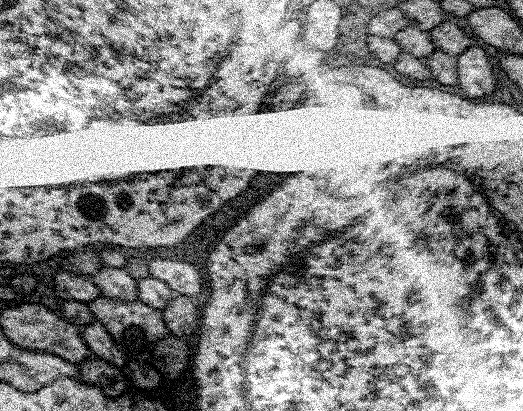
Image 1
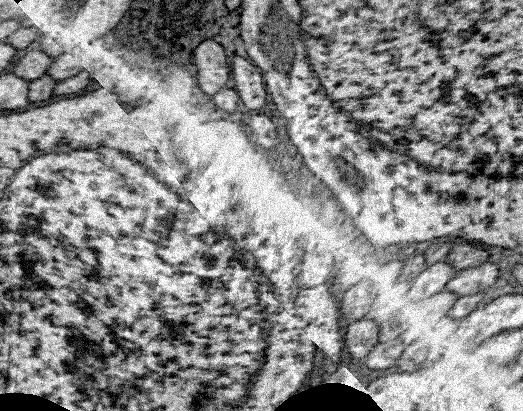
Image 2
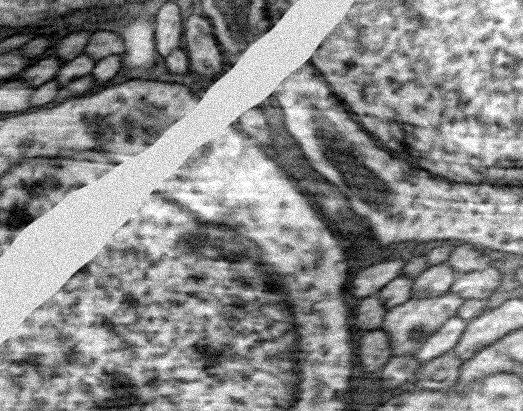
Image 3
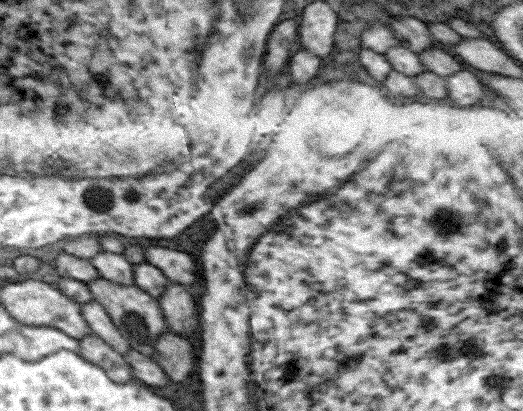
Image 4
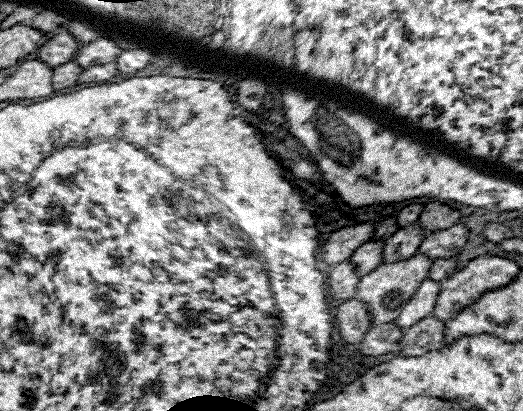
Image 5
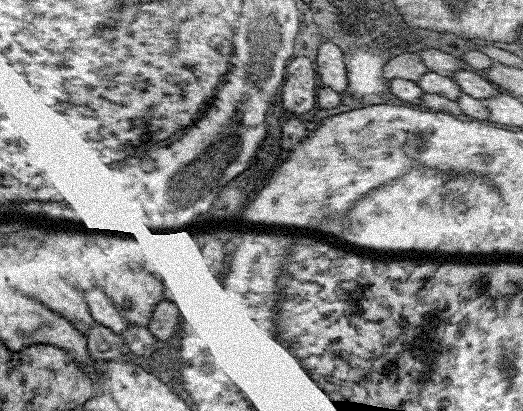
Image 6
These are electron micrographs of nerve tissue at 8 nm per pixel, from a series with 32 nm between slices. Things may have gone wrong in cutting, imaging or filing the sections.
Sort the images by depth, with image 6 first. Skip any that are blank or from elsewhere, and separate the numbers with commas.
6, 3, 5, 2, 1, 4

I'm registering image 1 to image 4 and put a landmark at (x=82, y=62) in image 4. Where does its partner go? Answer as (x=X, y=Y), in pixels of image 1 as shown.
(x=97, y=27)

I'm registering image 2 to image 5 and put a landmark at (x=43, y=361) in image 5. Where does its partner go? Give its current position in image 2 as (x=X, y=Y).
(x=17, y=345)

